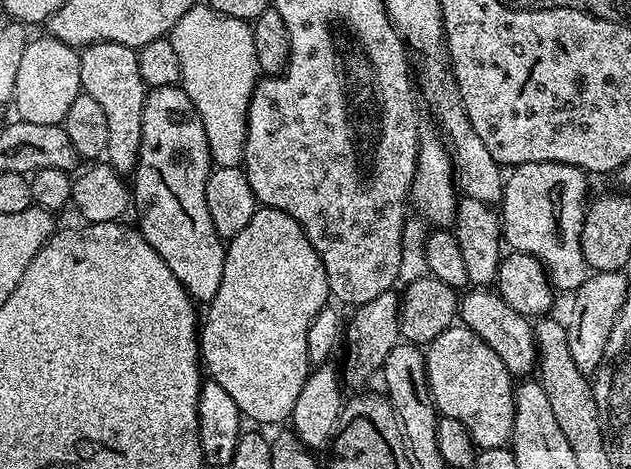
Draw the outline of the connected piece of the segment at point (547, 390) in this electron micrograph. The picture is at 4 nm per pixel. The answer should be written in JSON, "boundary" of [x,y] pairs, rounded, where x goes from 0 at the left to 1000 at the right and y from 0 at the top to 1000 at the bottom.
{"boundary":[[[865,672],[845,687],[846,738],[853,742],[851,810],[859,814],[862,842],[868,842],[875,885],[881,885],[881,904],[887,908],[887,919],[894,919],[894,936],[900,936],[900,953],[919,957],[926,953],[926,945],[957,945],[951,910],[951,876],[945,868],[937,806],[922,795],[906,765],[897,693],[889,682],[876,684],[875,678],[876,674]]]}

